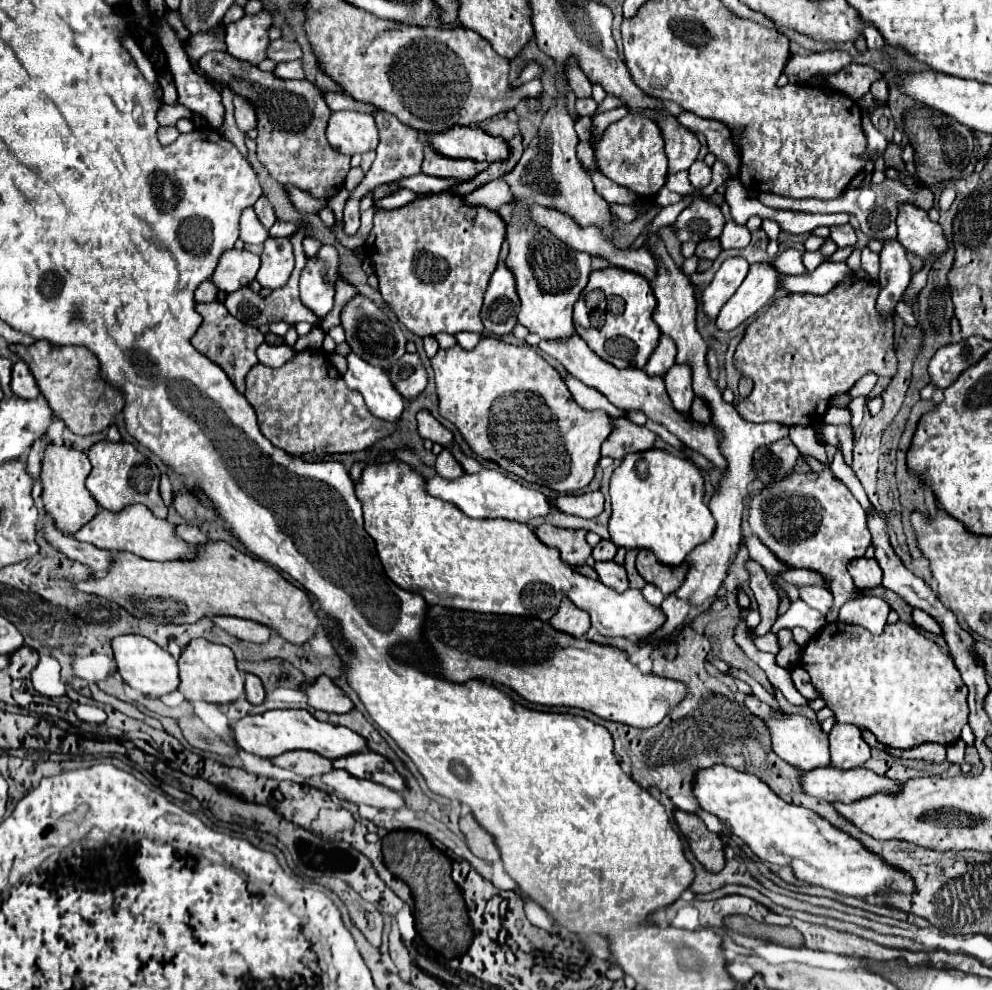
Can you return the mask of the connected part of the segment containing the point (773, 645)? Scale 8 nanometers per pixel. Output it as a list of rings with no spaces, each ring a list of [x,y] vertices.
[[[748,628],[748,636],[752,638],[752,642],[756,644],[758,650],[764,650],[764,652],[778,652],[778,642],[776,642],[776,634],[768,632],[764,636],[756,636],[756,632],[752,628]]]

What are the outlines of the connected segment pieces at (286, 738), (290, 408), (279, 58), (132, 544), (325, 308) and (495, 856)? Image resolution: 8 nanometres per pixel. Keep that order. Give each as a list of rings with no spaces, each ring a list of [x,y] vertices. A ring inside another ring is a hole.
[[[268,710],[258,716],[246,716],[232,724],[232,736],[234,736],[234,742],[242,750],[262,756],[262,758],[274,758],[288,750],[312,750],[324,758],[338,760],[338,758],[368,750],[366,738],[362,738],[360,734],[356,734],[344,726],[320,722],[308,710]]]
[[[304,350],[298,352],[292,362],[286,362],[280,368],[270,368],[264,364],[256,364],[246,376],[246,400],[252,404],[258,416],[260,432],[278,448],[292,452],[296,456],[306,454],[336,454],[336,452],[358,452],[372,446],[376,440],[390,436],[398,430],[398,422],[380,420],[370,414],[364,404],[364,398],[356,390],[348,390],[344,386],[342,376],[328,362],[328,358],[320,350]]]
[[[274,40],[268,44],[268,52],[266,58],[274,60],[274,62],[288,62],[288,60],[296,60],[302,56],[302,50],[296,42],[288,42],[288,40]]]
[[[132,504],[120,512],[100,510],[88,524],[84,524],[72,536],[80,542],[90,542],[102,550],[124,550],[148,560],[194,558],[194,548],[174,534],[174,526],[168,520],[156,518],[144,504]]]
[[[324,244],[314,258],[306,258],[306,266],[300,274],[300,300],[320,318],[334,306],[334,284],[340,278],[338,266],[338,250]]]
[[[466,814],[460,818],[460,830],[466,836],[466,842],[470,846],[470,850],[484,858],[486,862],[498,862],[500,860],[500,850],[492,838],[492,834],[488,834],[476,820],[472,814]]]

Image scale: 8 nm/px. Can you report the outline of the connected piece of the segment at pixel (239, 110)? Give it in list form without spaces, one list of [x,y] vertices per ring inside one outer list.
[[[234,96],[234,118],[236,118],[236,126],[242,132],[248,132],[250,128],[256,128],[256,116],[252,106],[248,106],[248,102],[244,102],[244,98]]]

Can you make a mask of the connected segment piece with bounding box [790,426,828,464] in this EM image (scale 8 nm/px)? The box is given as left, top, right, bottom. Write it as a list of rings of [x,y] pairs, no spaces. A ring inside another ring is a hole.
[[[794,426],[794,428],[790,428],[790,440],[794,442],[794,446],[798,446],[800,454],[814,456],[814,458],[818,458],[820,462],[828,464],[828,462],[826,462],[824,446],[822,446],[822,444],[816,440],[816,436],[814,436],[814,428]]]

